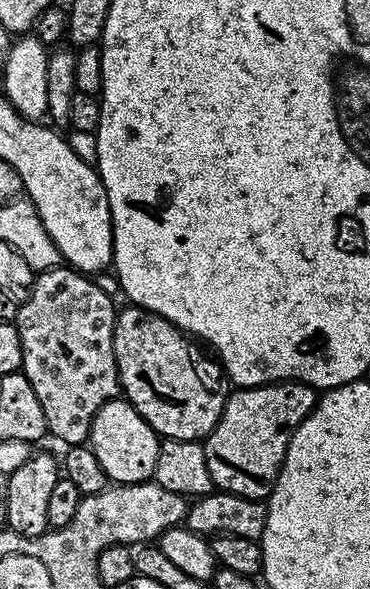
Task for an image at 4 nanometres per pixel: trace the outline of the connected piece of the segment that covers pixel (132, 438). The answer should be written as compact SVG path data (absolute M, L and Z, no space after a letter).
M123 397L106 401L106 405L98 409L88 434L94 457L98 457L98 465L102 465L105 476L113 484L149 482L158 461L160 441L161 436L136 412L134 405Z

